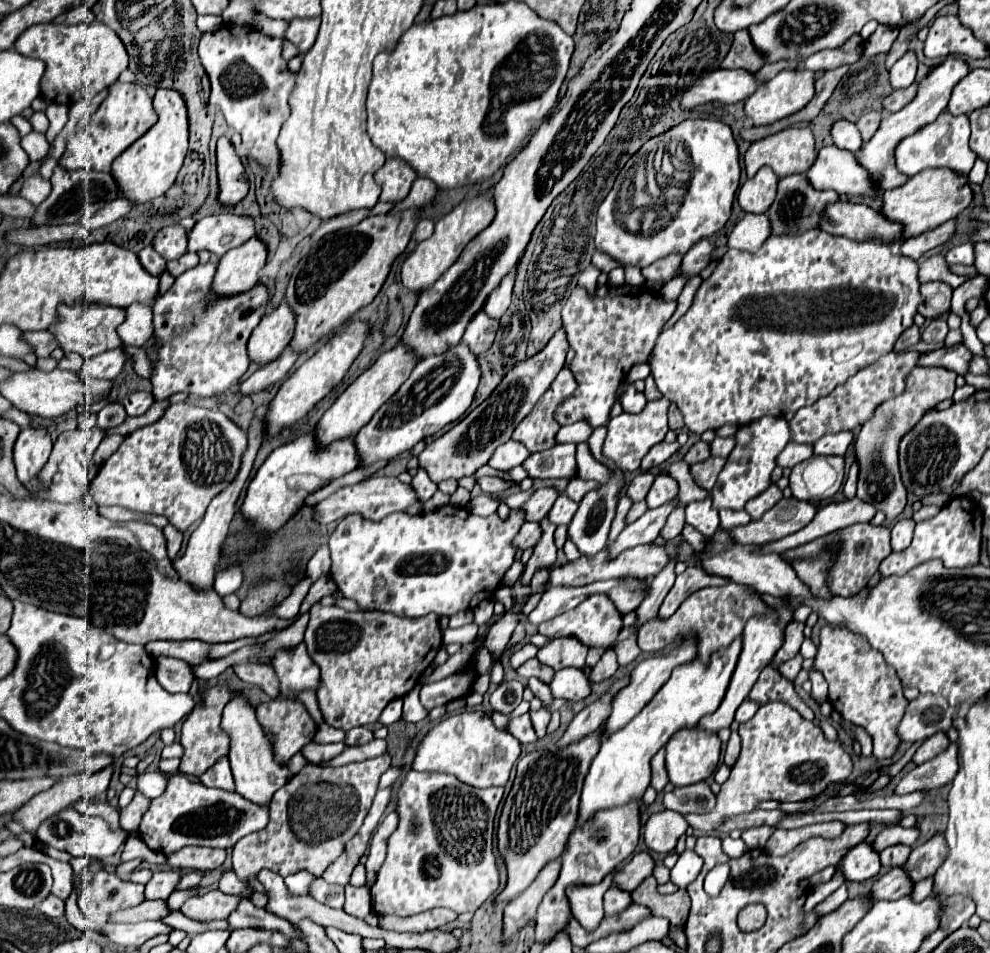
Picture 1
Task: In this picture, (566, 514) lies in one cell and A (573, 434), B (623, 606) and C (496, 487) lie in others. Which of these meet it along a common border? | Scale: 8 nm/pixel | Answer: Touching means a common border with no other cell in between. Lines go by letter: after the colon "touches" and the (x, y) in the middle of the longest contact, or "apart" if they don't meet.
A: apart
B: apart
C: apart

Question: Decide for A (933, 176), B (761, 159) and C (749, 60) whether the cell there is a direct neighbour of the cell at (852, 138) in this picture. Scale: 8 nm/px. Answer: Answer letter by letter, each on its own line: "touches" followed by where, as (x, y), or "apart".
A: apart
B: apart
C: apart

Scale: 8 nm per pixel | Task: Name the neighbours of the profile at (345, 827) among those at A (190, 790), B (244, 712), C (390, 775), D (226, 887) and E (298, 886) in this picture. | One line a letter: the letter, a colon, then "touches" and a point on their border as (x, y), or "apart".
A: touches (255, 831)
B: touches (280, 788)
C: touches (380, 777)
D: touches (239, 877)
E: touches (302, 870)

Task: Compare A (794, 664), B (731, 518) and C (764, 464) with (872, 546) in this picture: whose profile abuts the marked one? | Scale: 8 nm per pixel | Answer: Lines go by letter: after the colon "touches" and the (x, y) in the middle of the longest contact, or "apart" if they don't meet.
A: apart
B: apart
C: apart

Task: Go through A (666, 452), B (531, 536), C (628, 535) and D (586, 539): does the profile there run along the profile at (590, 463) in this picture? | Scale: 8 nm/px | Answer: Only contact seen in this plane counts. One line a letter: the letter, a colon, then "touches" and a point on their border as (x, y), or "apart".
A: apart
B: apart
C: apart
D: touches (598, 462)

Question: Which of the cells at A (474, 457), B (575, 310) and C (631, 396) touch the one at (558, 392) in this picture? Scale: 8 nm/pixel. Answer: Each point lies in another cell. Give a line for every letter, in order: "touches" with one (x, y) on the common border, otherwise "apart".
A: touches (537, 401)
B: touches (567, 397)
C: apart

